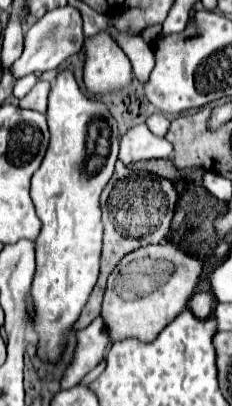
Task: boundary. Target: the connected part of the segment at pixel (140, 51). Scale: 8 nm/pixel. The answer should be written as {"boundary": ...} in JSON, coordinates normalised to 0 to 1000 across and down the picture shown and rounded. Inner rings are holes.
{"boundary":[[[509,86],[500,101],[517,106],[526,126],[552,135],[552,145],[569,150],[569,165],[578,165],[578,185],[586,195],[629,209],[638,204],[638,190],[664,170],[664,126],[655,116],[612,96],[612,91],[552,91],[552,86]]]}

